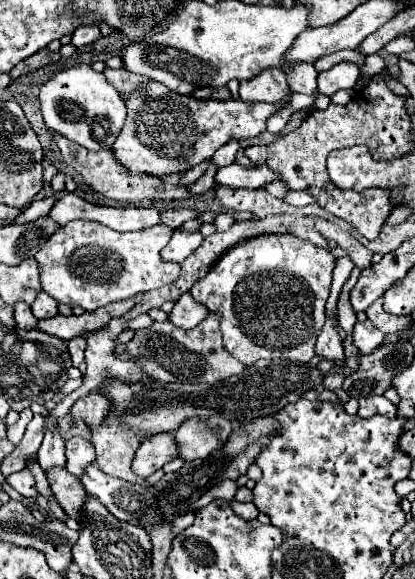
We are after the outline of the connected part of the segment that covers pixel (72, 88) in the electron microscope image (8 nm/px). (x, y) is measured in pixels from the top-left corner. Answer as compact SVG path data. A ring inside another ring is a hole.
M89 65L71 67L55 73L39 93L43 105L43 119L51 131L67 137L69 141L85 147L87 151L111 149L125 121L125 103L113 85L107 83L103 73L93 71Z

